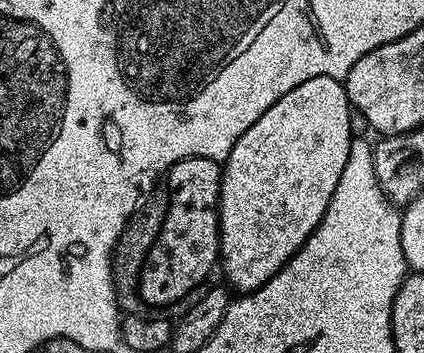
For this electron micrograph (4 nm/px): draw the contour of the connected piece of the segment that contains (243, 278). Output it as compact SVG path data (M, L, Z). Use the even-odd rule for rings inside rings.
M340 78L305 79L301 87L293 87L289 95L281 95L277 103L273 103L273 107L269 107L265 115L261 115L261 119L257 119L257 123L253 123L237 143L233 143L233 151L229 151L221 165L219 261L221 273L223 269L227 276L226 284L236 294L253 293L273 279L276 271L287 265L287 260L307 242L309 235L313 235L321 223L349 159L353 144L351 117L351 101Z

